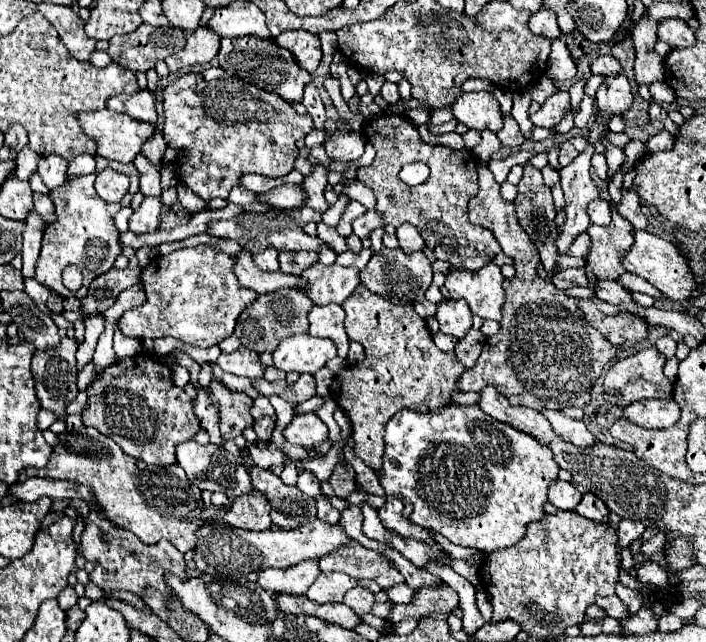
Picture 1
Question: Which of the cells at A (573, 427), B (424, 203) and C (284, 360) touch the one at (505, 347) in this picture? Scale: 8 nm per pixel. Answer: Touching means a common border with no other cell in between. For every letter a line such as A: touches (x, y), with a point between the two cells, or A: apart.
A: touches (551, 409)
B: touches (468, 213)
C: apart

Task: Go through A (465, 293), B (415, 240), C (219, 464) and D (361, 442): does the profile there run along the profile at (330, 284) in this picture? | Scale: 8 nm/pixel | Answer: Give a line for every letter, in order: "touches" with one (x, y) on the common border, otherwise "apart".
A: apart
B: apart
C: apart
D: touches (351, 294)

